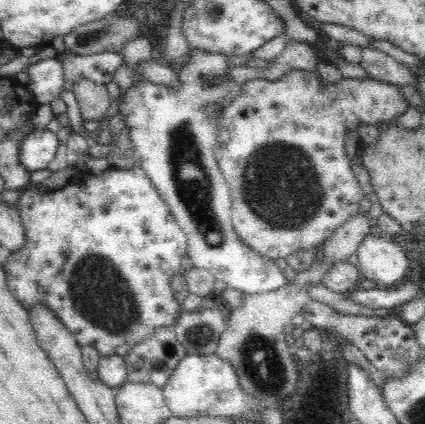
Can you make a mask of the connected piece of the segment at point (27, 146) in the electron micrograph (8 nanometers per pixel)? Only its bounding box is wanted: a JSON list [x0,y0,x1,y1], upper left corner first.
[17,128,58,172]

